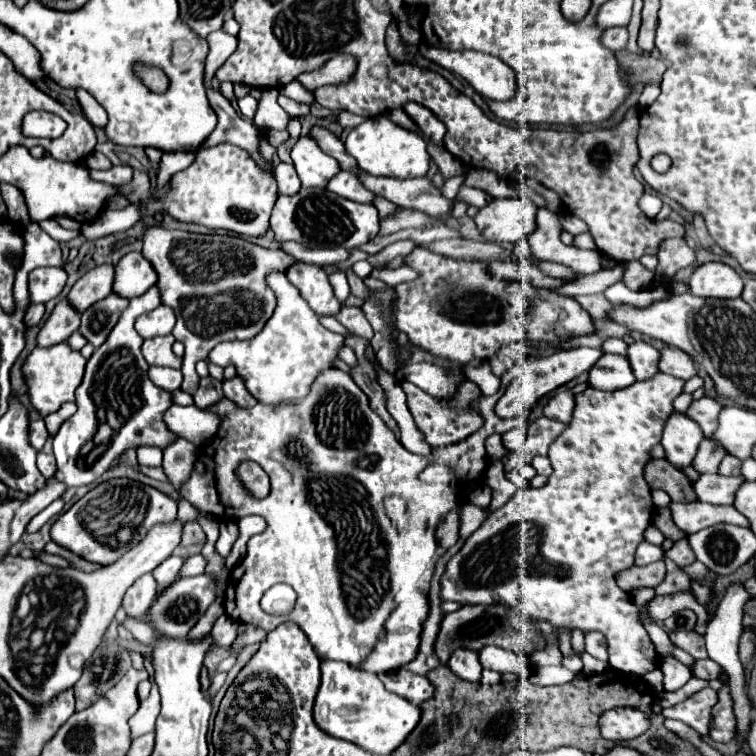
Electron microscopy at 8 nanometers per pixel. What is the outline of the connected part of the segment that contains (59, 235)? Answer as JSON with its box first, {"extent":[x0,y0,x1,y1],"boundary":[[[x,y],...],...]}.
{"extent":[39,220,81,242],"boundary":[[[41,220],[39,222],[39,226],[53,238],[53,240],[57,240],[57,242],[67,242],[67,240],[71,240],[71,238],[75,238],[75,236],[79,236],[81,232],[77,232],[77,230],[65,230],[65,228],[61,228],[55,220]]]}

